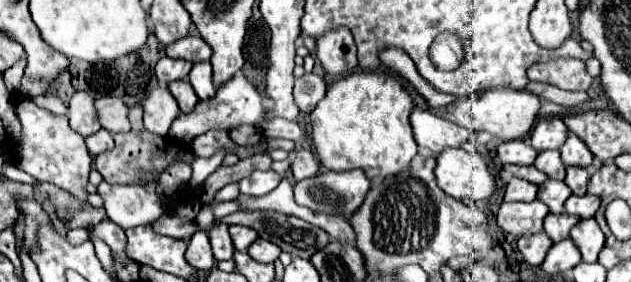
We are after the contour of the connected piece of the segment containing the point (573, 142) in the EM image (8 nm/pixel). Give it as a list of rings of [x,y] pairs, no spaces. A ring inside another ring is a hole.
[[[569,131],[569,137],[565,141],[565,145],[559,149],[561,151],[561,159],[565,165],[575,165],[575,167],[587,167],[593,161],[593,153],[587,149],[587,145]]]

